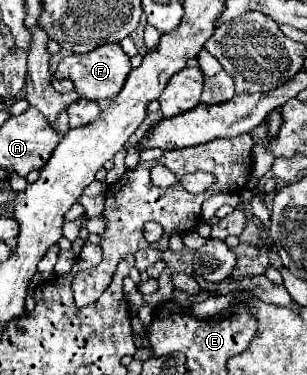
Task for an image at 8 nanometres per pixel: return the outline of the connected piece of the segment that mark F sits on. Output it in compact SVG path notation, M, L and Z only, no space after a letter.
M107 43L97 47L95 51L89 51L87 55L67 55L55 75L65 75L75 83L75 89L81 93L81 97L91 99L91 101L99 101L99 99L115 99L117 93L121 91L127 73L131 71L131 63L129 63L129 55L121 49L119 43Z

